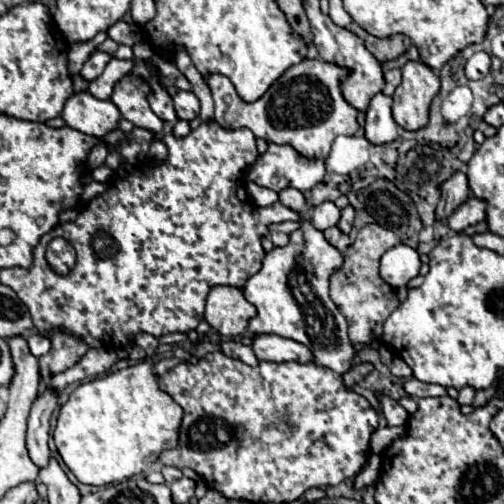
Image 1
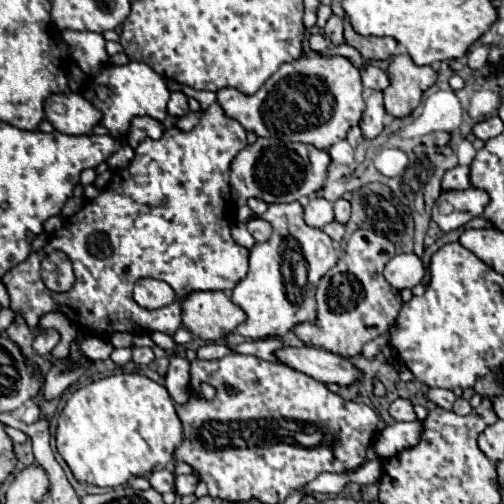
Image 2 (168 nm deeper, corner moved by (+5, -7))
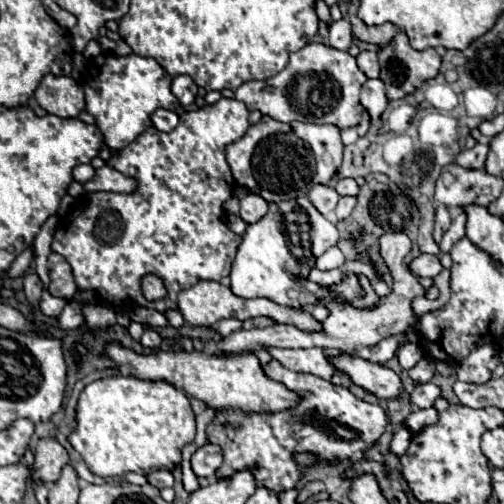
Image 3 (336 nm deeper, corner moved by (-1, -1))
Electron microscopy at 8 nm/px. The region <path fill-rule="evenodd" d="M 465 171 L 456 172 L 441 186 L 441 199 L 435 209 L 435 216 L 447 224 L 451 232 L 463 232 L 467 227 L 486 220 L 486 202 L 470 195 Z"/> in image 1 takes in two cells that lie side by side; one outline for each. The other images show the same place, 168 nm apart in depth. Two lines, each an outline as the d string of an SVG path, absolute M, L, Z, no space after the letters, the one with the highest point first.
M465 171L456 172L453 177L447 179L441 186L441 199L435 209L435 216L442 224L447 224L450 215L460 207L464 201L468 200L469 191L467 175Z
M469 196L448 218L447 227L451 232L463 232L467 227L486 220L486 202Z

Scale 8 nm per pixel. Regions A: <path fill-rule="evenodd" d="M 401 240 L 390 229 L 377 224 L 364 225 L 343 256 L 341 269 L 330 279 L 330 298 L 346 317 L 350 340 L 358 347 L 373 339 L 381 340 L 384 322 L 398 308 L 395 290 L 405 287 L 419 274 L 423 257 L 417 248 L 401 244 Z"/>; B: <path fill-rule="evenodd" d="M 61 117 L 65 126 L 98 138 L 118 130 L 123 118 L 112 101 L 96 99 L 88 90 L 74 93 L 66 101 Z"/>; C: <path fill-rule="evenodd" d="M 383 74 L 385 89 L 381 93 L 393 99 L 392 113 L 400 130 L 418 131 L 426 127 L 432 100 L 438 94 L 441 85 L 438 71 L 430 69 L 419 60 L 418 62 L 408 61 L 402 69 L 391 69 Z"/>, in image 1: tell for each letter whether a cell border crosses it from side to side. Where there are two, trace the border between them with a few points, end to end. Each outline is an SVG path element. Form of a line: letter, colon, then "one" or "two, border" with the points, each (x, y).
A: two, border (400, 244), (398, 243), (389, 248), (378, 261), (379, 276), (394, 290)
B: one
C: two, border (401, 69), (401, 80), (390, 97)

